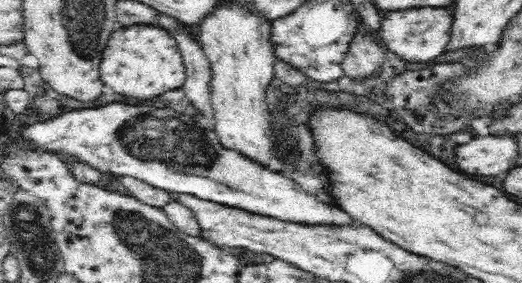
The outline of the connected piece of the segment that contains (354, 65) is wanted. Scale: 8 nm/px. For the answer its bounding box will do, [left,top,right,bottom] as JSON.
[341,32,384,79]

